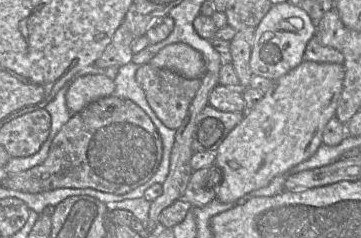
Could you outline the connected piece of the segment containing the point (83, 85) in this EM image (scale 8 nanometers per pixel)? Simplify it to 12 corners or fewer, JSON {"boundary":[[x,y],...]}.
{"boundary":[[105,75],[72,80],[66,93],[71,114],[111,96],[115,82]]}

